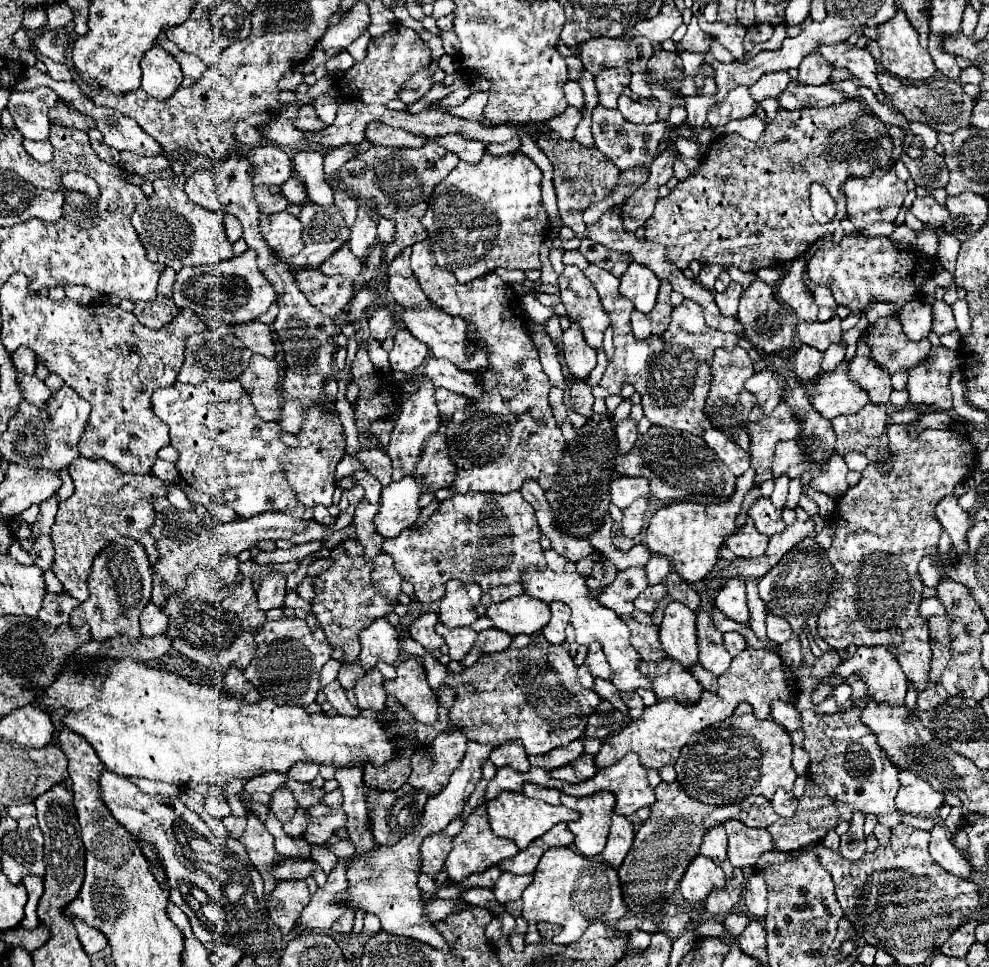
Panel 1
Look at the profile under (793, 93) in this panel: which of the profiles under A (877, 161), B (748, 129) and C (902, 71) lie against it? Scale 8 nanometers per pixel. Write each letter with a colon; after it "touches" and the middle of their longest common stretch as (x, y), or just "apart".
A: touches (814, 107)
B: apart
C: apart

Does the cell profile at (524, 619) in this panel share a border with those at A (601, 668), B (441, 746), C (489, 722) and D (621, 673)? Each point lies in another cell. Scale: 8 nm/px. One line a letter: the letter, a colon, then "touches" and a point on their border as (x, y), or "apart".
A: apart
B: apart
C: touches (527, 634)
D: touches (535, 599)

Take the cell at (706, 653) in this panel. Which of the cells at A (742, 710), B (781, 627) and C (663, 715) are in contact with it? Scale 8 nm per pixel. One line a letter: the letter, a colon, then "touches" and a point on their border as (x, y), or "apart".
A: apart
B: apart
C: touches (728, 669)

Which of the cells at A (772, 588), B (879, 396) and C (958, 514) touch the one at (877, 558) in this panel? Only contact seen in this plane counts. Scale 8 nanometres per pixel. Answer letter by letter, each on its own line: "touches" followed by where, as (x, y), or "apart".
A: touches (830, 584)
B: apart
C: touches (934, 512)

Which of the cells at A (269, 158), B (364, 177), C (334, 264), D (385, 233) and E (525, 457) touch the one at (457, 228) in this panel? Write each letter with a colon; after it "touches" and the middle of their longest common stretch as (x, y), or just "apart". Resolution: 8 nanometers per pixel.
A: apart
B: touches (430, 198)
C: apart
D: apart
E: touches (451, 271)

